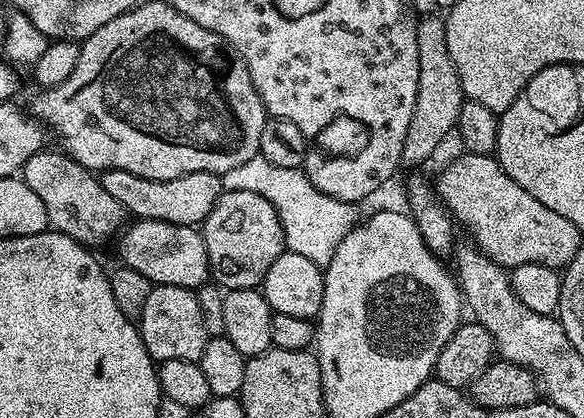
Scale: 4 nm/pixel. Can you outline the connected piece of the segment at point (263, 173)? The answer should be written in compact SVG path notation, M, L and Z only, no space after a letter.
M261 155L248 159L248 163L240 163L240 167L232 167L232 171L221 174L221 178L225 191L252 191L268 199L268 203L272 203L272 207L276 207L278 212L286 240L285 248L296 255L305 255L306 258L312 259L312 263L323 267L332 259L332 255L336 255L340 239L344 239L344 235L348 235L359 220L358 213L354 210L357 208L351 202L332 199L332 195L324 195L324 191L320 191L306 178L302 169L276 167L276 163L268 163L268 159Z

